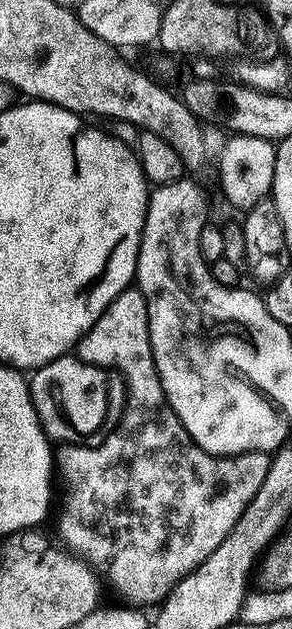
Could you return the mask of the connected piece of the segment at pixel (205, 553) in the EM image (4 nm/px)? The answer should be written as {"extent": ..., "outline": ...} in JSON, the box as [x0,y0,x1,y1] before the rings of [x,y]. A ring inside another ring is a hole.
{"extent":[56,288,271,603],"outline":[[[127,288],[124,292],[120,292],[120,296],[116,296],[116,300],[112,300],[112,304],[108,304],[108,308],[100,316],[100,320],[96,320],[96,324],[92,324],[92,328],[88,328],[85,336],[78,341],[76,354],[88,364],[113,368],[122,375],[126,381],[126,407],[122,410],[122,418],[97,444],[62,444],[57,447],[56,470],[61,481],[62,478],[66,481],[68,490],[66,507],[63,508],[62,515],[58,518],[58,530],[62,533],[63,538],[61,541],[79,557],[85,558],[95,570],[105,576],[105,579],[107,576],[124,597],[134,601],[131,603],[161,603],[162,599],[170,593],[170,589],[186,574],[193,574],[204,559],[212,556],[212,552],[216,552],[216,548],[220,548],[220,544],[226,539],[228,532],[232,532],[232,528],[236,524],[236,520],[240,520],[244,508],[248,508],[248,504],[254,499],[256,492],[260,492],[260,484],[264,484],[264,476],[268,476],[271,455],[264,452],[244,452],[243,454],[227,454],[225,456],[209,454],[204,452],[204,448],[200,448],[200,444],[196,444],[196,440],[192,440],[192,436],[188,436],[184,424],[180,424],[176,412],[172,412],[172,408],[164,396],[164,388],[160,384],[160,376],[156,372],[156,360],[152,360],[152,344],[148,336],[148,308],[144,296],[138,289]]]}

